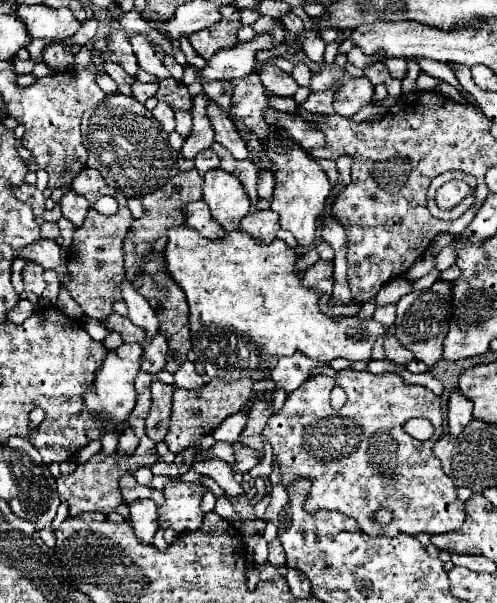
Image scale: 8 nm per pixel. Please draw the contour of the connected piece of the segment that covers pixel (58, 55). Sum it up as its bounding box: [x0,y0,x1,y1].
[44,44,74,70]

